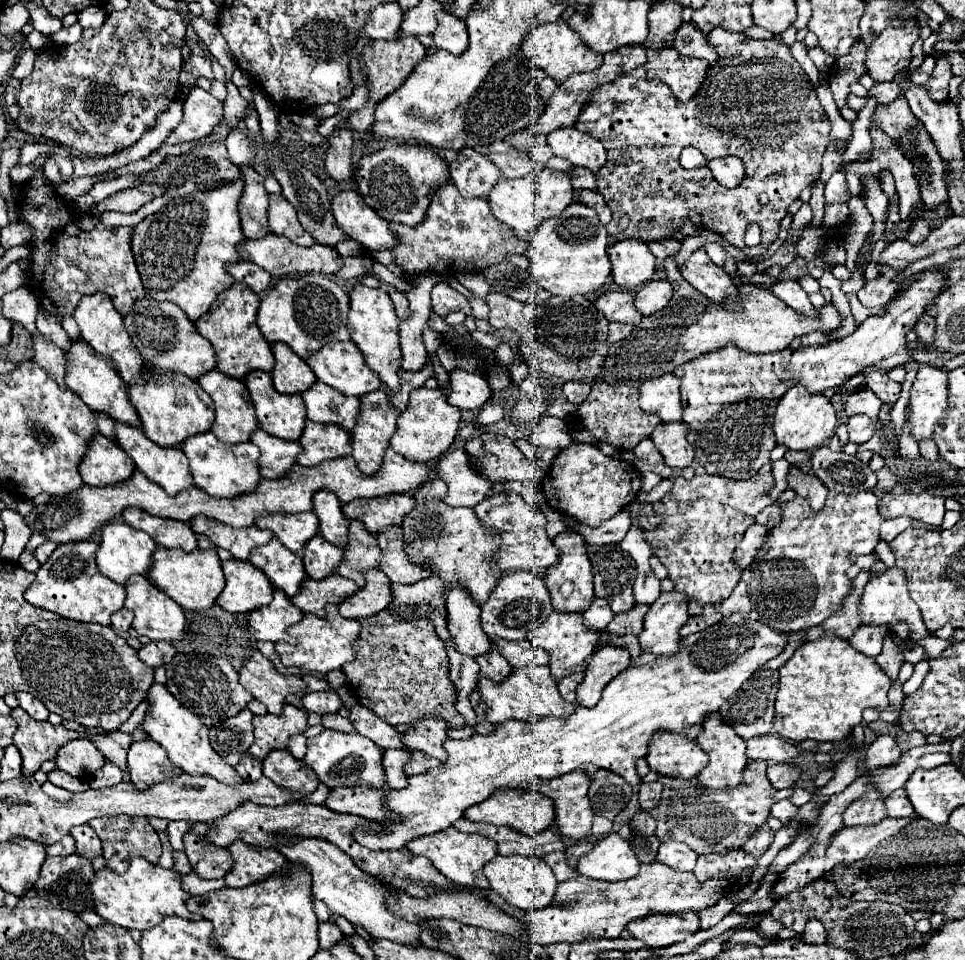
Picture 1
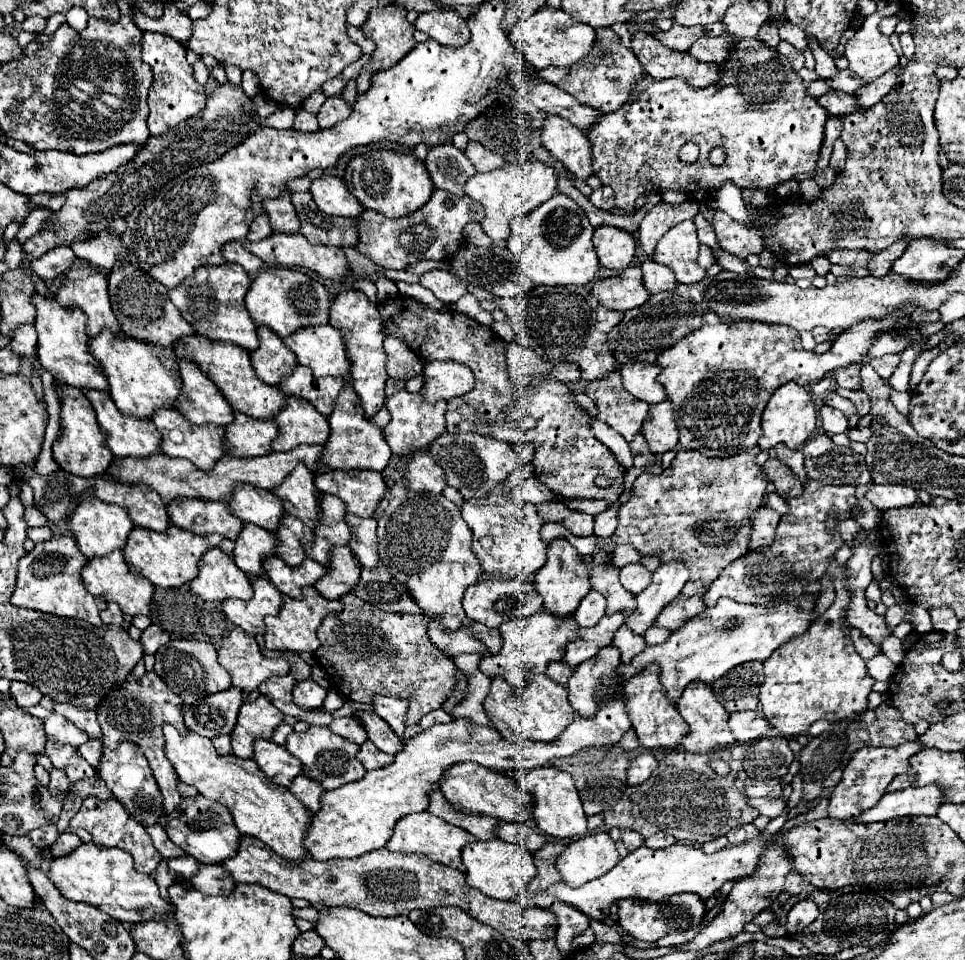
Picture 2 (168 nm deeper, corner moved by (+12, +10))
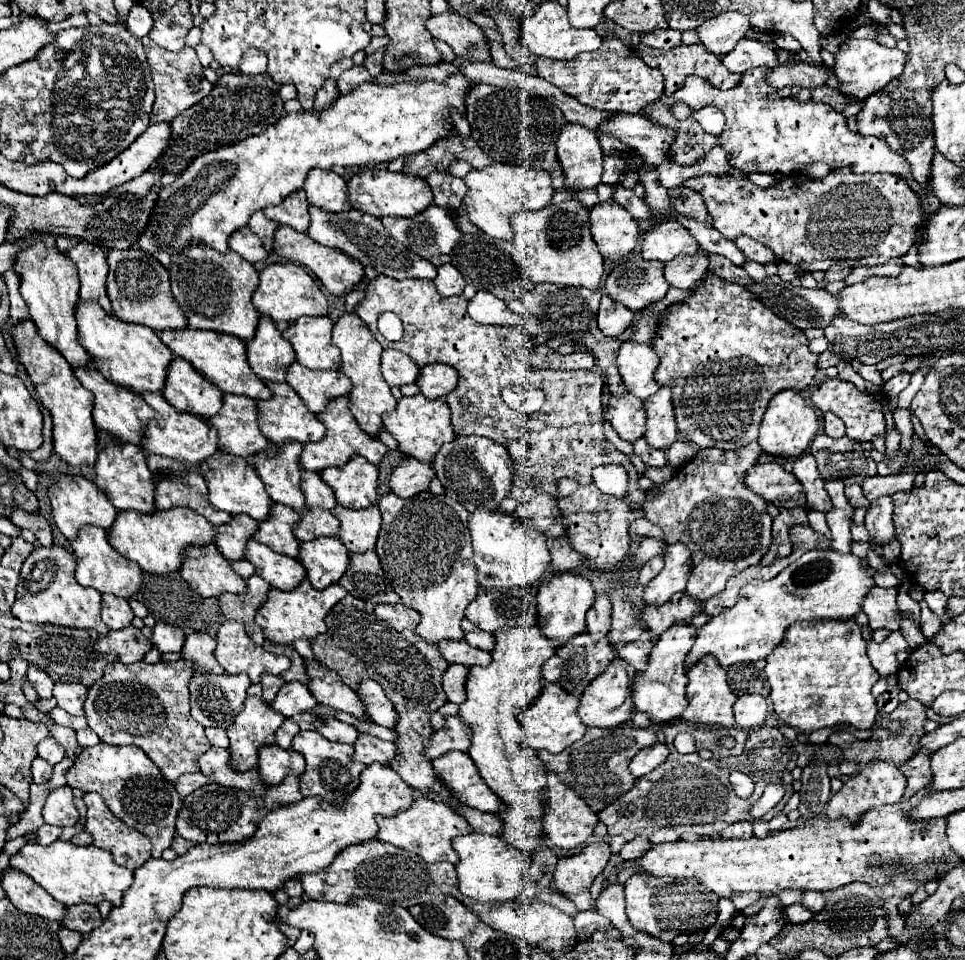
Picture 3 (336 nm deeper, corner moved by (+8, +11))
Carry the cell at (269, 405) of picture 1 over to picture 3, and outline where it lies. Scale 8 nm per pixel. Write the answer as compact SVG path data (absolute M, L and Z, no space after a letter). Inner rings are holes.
M184 328L184 330L164 330L164 332L160 332L160 340L176 356L188 360L198 372L202 372L222 392L248 396L252 400L272 398L270 388L248 366L248 360L246 360L246 342L236 340L236 336L220 336L216 332L200 332L200 330Z

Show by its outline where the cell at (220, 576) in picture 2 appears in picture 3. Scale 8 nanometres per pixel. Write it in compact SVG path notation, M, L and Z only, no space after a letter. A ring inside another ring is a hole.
M216 544L188 548L180 574L204 598L224 592L246 592L246 582L230 568L230 562L224 560Z

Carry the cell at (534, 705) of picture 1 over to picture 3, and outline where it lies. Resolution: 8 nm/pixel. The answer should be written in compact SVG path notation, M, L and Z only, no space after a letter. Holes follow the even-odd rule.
M546 682L540 696L528 706L524 708L524 712L520 714L520 722L526 730L526 736L524 736L524 744L534 748L534 750L548 750L552 754L558 754L562 752L566 746L570 746L572 742L580 740L586 732L582 720L578 718L576 714L576 708L578 708L578 696L572 696L568 694L564 688L560 688L558 684L552 684L552 682Z

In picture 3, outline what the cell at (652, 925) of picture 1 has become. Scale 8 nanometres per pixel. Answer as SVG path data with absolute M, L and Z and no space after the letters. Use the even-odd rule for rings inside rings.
M634 874L632 878L628 878L624 888L626 888L626 914L630 924L636 930L656 936L662 942L672 942L678 934L708 930L716 922L718 896L712 892L685 891L685 880Z

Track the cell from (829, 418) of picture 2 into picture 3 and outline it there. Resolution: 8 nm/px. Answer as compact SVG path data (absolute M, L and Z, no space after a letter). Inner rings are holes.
M824 412L824 432L832 438L842 438L844 436L844 422L832 412Z

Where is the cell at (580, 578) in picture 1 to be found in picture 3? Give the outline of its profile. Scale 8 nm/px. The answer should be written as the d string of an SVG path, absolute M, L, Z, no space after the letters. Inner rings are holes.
M560 572L560 574L552 574L540 584L536 600L538 600L538 612L540 612L538 616L540 630L544 632L544 636L556 640L558 646L564 646L572 636L586 630L584 616L594 602L594 588L590 580L584 578L582 574Z

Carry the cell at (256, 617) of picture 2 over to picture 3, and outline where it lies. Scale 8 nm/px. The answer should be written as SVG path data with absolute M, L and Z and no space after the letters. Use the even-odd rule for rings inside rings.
M258 574L250 576L248 582L248 592L242 596L236 594L222 594L218 596L220 602L220 610L228 620L238 620L246 626L246 634L256 642L256 644L264 644L264 638L260 634L260 626L254 622L254 616L258 612L258 608L264 604L264 600L268 598L268 590L270 584L260 578Z

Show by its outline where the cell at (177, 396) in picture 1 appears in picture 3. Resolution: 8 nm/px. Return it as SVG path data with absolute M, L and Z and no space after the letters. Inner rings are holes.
M82 300L76 308L76 322L80 332L80 344L84 344L96 368L106 380L116 386L128 388L134 394L162 392L174 354L158 340L160 336L152 328L122 322L116 316L106 314L98 304Z

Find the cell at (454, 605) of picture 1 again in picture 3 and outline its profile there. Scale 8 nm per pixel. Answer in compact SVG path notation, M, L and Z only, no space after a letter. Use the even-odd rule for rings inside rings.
M440 640L438 644L444 660L448 660L450 664L462 664L462 666L486 666L490 662L490 652L480 650L480 648L472 648L466 640Z

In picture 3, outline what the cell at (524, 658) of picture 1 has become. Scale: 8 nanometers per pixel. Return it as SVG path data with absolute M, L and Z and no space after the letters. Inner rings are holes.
M468 618L462 620L462 630L464 630L464 640L466 640L470 646L480 648L480 650L488 650L488 652L494 650L494 646L496 646L494 634L476 628L476 624L472 624Z

